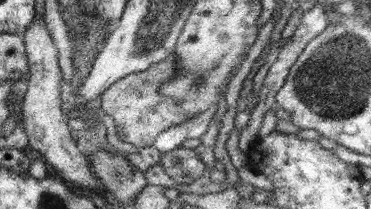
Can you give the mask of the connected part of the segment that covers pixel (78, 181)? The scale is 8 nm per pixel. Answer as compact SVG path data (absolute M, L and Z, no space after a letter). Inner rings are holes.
M34 20L32 26L22 32L21 37L25 44L27 54L28 89L24 94L21 107L21 120L24 132L27 134L30 148L38 151L44 160L54 168L60 179L68 184L86 190L99 190L101 182L93 173L90 160L82 154L78 144L70 132L68 116L62 112L60 101L60 81L63 80L60 64L58 63L58 48L46 28L43 20Z

